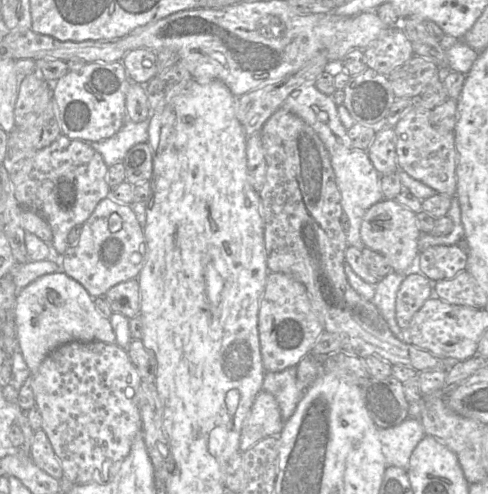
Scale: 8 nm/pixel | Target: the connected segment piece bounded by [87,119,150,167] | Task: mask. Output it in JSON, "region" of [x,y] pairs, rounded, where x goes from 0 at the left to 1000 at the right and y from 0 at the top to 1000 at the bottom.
{"region":[[[260,241],[248,261],[225,279],[182,289],[201,306],[221,338],[252,328],[262,304],[275,294],[303,287],[307,241],[273,247]]]}

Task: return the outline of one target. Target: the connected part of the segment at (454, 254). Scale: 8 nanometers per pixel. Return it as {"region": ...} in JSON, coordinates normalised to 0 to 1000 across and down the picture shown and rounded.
{"region":[[[891,496],[857,514],[852,543],[885,571],[895,571],[955,549],[957,526],[957,510],[936,496]]]}

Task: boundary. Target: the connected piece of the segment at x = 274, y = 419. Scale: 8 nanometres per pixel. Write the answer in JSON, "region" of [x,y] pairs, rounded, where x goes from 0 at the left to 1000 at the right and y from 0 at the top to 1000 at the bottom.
{"region":[[[533,789],[496,860],[490,911],[502,915],[541,887],[570,883],[580,860],[582,852],[564,804]]]}

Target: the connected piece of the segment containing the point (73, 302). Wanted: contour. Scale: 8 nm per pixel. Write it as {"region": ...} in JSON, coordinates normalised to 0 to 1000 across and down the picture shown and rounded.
{"region":[[[127,547],[90,555],[39,585],[31,640],[37,700],[64,757],[111,706],[129,696],[148,690],[238,692],[223,644],[205,636],[178,587]]]}

